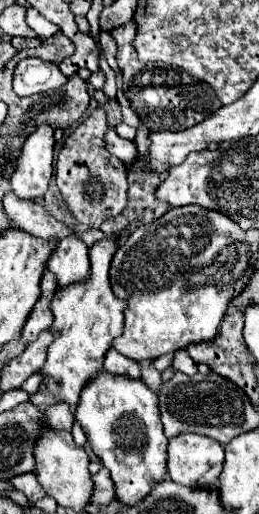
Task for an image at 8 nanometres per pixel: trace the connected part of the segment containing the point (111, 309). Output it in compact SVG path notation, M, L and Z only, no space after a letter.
M105 238L95 242L89 248L89 260L91 260L89 278L81 282L73 282L69 286L59 286L55 292L55 298L51 302L51 310L55 314L53 326L61 334L49 346L47 362L41 370L43 384L39 392L29 400L41 410L43 406L61 402L61 400L69 402L69 406L75 408L79 402L81 388L95 372L103 370L105 352L111 348L113 338L117 338L123 332L123 312L127 308L127 302L113 294L113 288L109 282L109 268L117 248L119 248L117 238Z

